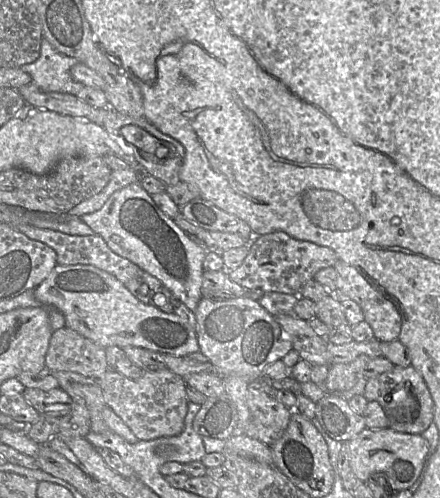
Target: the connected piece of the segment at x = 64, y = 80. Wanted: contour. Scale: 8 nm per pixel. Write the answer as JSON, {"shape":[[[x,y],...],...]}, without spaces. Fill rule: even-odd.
{"shape":[[[43,37],[40,56],[20,69],[31,77],[31,83],[44,92],[57,92],[76,95],[83,84],[75,81],[70,73],[79,60],[56,51]]]}

